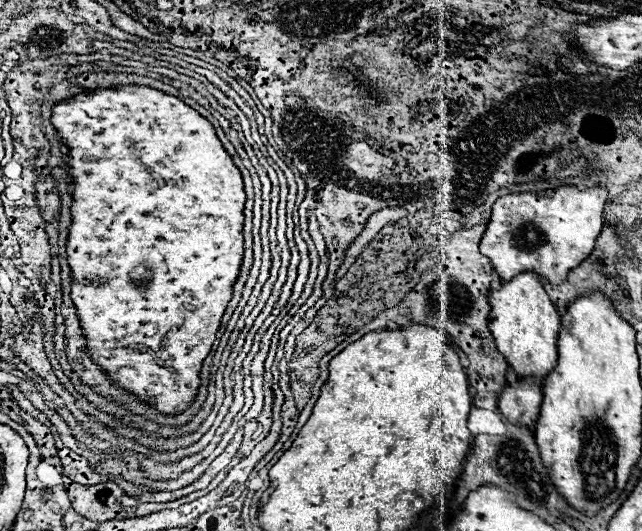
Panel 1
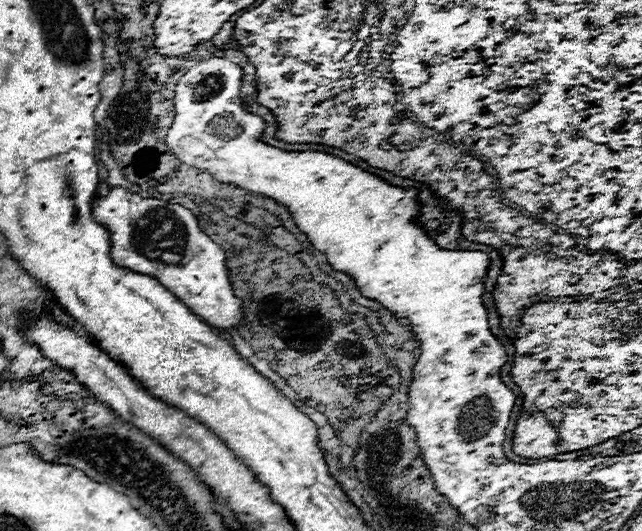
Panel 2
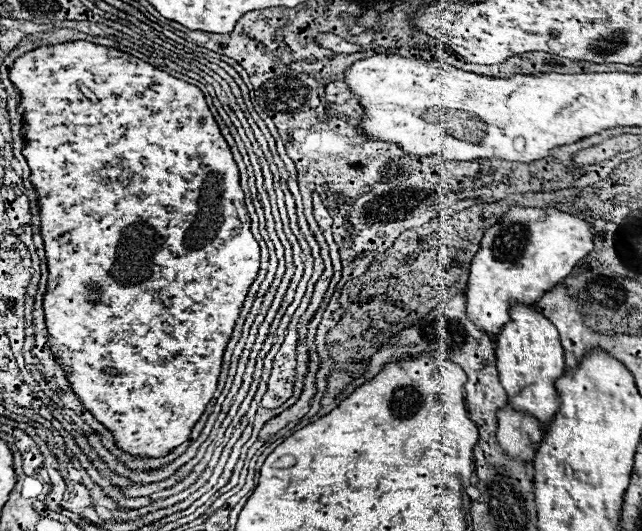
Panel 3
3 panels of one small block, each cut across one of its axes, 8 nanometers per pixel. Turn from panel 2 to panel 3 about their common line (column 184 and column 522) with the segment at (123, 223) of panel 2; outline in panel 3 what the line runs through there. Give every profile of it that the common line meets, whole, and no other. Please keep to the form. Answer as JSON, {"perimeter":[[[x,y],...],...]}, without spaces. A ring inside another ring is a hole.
{"perimeter":[[[510,208],[498,224],[486,230],[480,252],[472,258],[470,264],[470,278],[466,286],[466,314],[468,318],[486,334],[498,336],[502,326],[510,320],[510,302],[522,302],[522,304],[536,304],[546,292],[550,292],[556,284],[560,284],[576,266],[578,260],[582,260],[590,250],[594,248],[590,226],[566,212],[558,210],[538,210],[538,208]]]}

